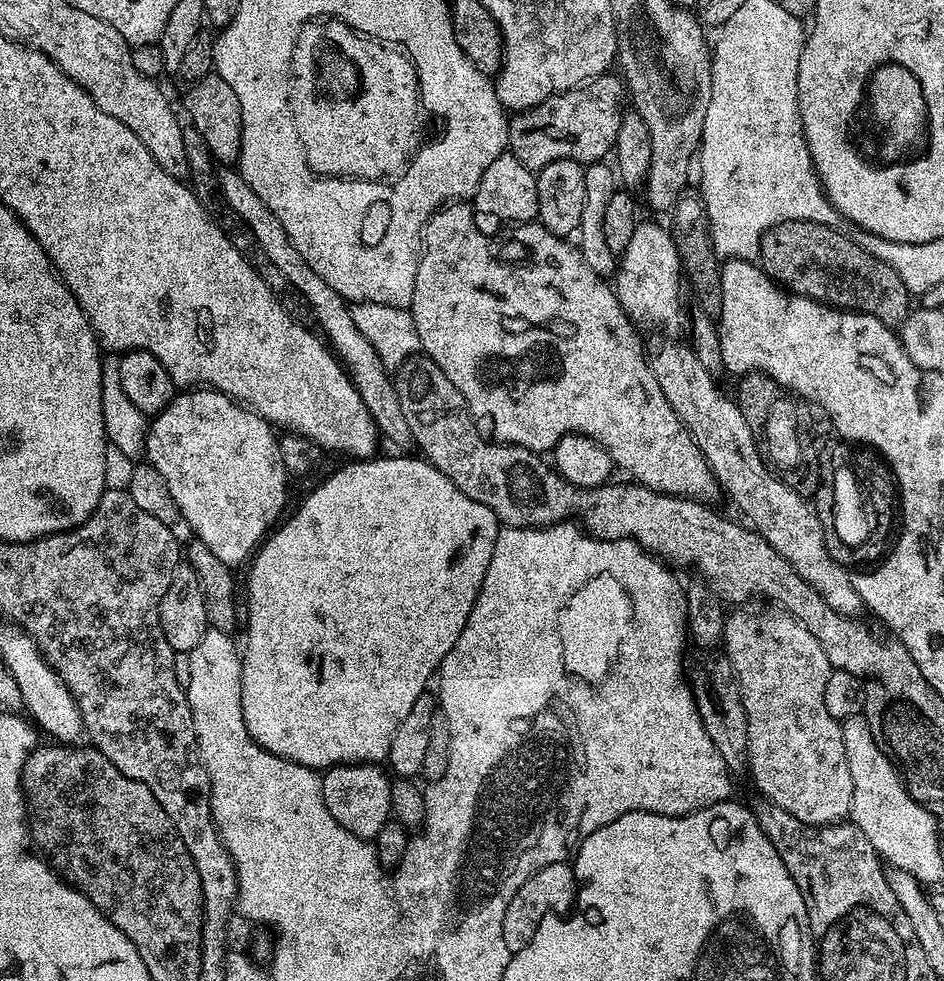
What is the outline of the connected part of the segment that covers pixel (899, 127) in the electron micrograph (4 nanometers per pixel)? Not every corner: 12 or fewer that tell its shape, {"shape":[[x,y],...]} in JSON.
{"shape":[[900,64],[872,74],[866,102],[890,158],[925,139],[921,83]]}

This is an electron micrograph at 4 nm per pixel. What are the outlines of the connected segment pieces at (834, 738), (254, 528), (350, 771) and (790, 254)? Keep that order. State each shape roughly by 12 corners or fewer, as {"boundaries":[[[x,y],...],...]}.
{"boundaries":[[[736,610],[722,648],[746,768],[803,824],[851,813],[826,650],[783,610]],[[215,390],[151,417],[144,456],[229,566],[285,515],[273,425]],[[337,764],[320,782],[326,810],[375,841],[393,815],[380,764]],[[787,220],[758,263],[795,295],[889,326],[902,278],[840,228]]]}

